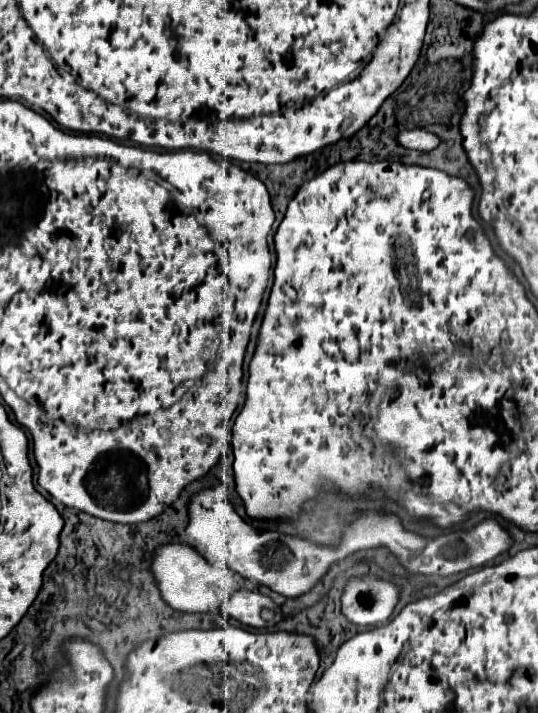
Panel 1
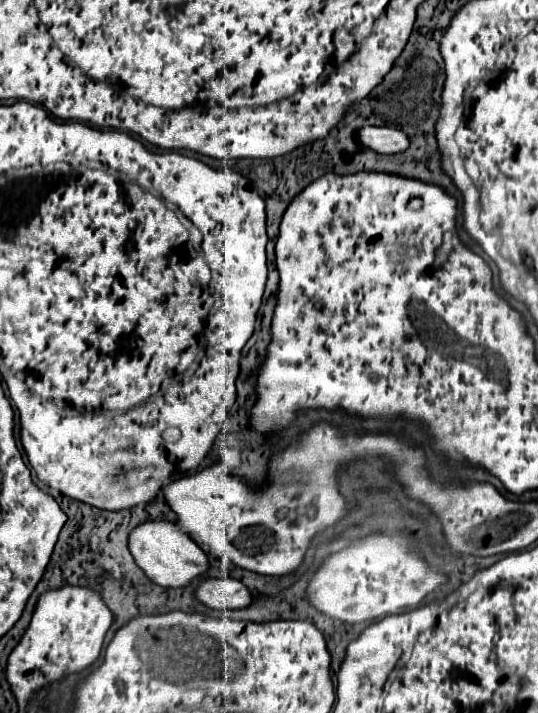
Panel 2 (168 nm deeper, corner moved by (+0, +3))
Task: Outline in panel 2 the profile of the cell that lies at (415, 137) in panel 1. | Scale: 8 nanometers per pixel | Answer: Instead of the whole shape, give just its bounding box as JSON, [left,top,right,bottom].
[357,126,409,154]

